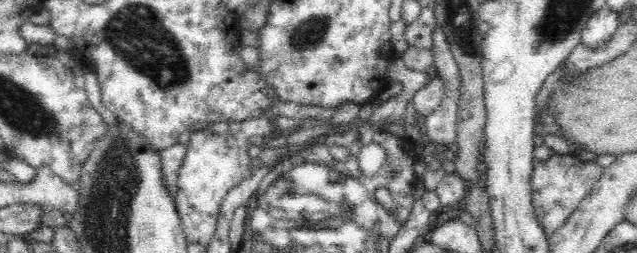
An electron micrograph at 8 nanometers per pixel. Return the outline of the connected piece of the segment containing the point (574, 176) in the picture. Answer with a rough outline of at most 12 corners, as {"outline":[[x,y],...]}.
{"outline":[[533,158],[535,217],[551,236],[601,178],[597,161]]}

